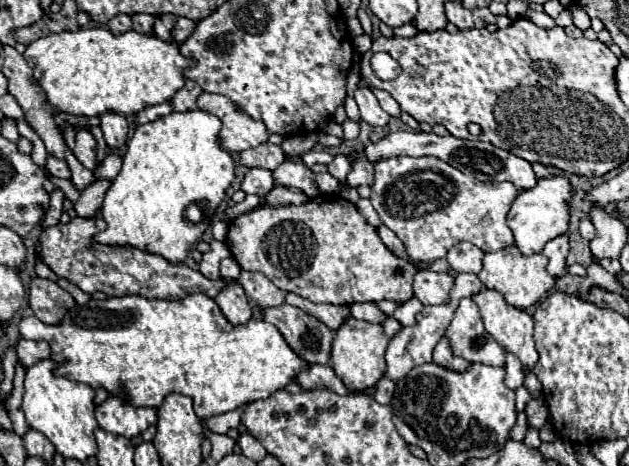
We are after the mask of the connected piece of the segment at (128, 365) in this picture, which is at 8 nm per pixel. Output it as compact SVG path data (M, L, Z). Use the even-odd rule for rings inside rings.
M203 293L177 301L133 295L109 297L105 301L91 299L89 303L75 305L69 313L65 313L63 323L59 325L45 325L37 317L23 317L19 323L19 333L23 339L43 339L51 345L51 357L59 363L57 375L87 383L93 389L105 387L111 395L117 393L117 387L123 383L131 395L131 403L137 407L157 409L165 395L181 393L193 399L199 419L235 411L257 399L267 399L311 367L287 345L275 325L263 319L249 319L243 325L231 325L219 305Z

